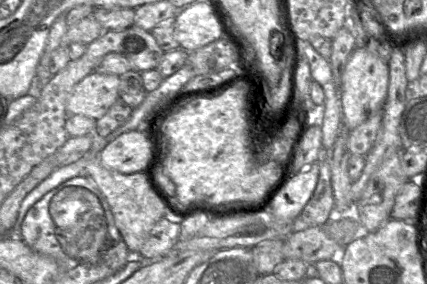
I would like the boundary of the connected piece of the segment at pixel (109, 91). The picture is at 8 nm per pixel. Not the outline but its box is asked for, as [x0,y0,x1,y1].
[66,72,119,119]

